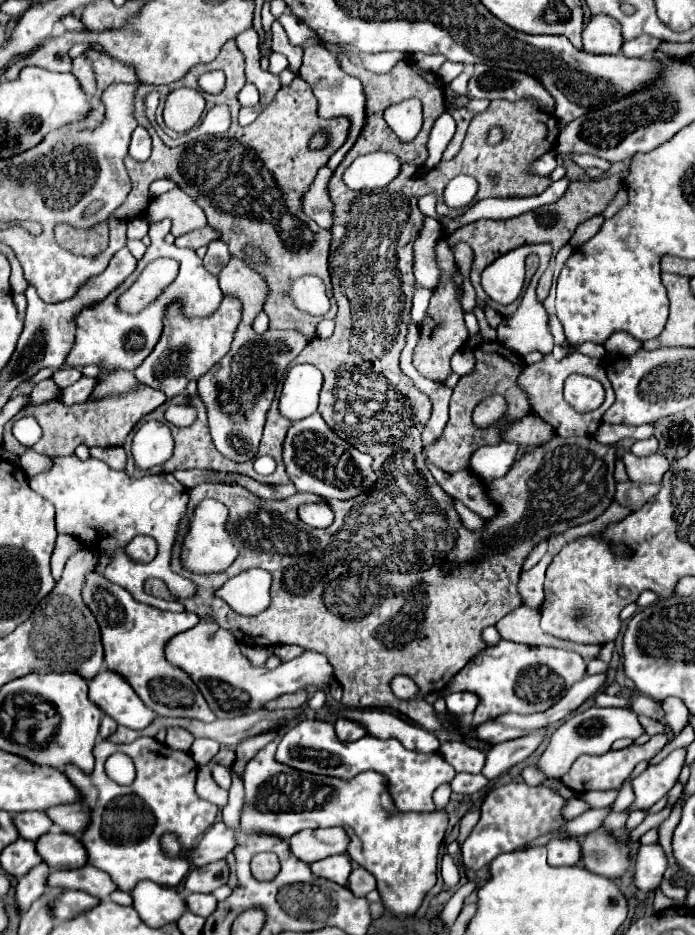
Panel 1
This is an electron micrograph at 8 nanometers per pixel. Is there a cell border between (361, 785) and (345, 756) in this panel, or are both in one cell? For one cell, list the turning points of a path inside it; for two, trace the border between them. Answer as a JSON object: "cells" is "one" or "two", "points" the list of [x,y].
{"cells":"two","points":[[310,773],[341,778],[347,781],[360,775],[362,772],[374,771],[382,774],[382,776],[386,777],[388,794],[392,799],[394,808]]}

